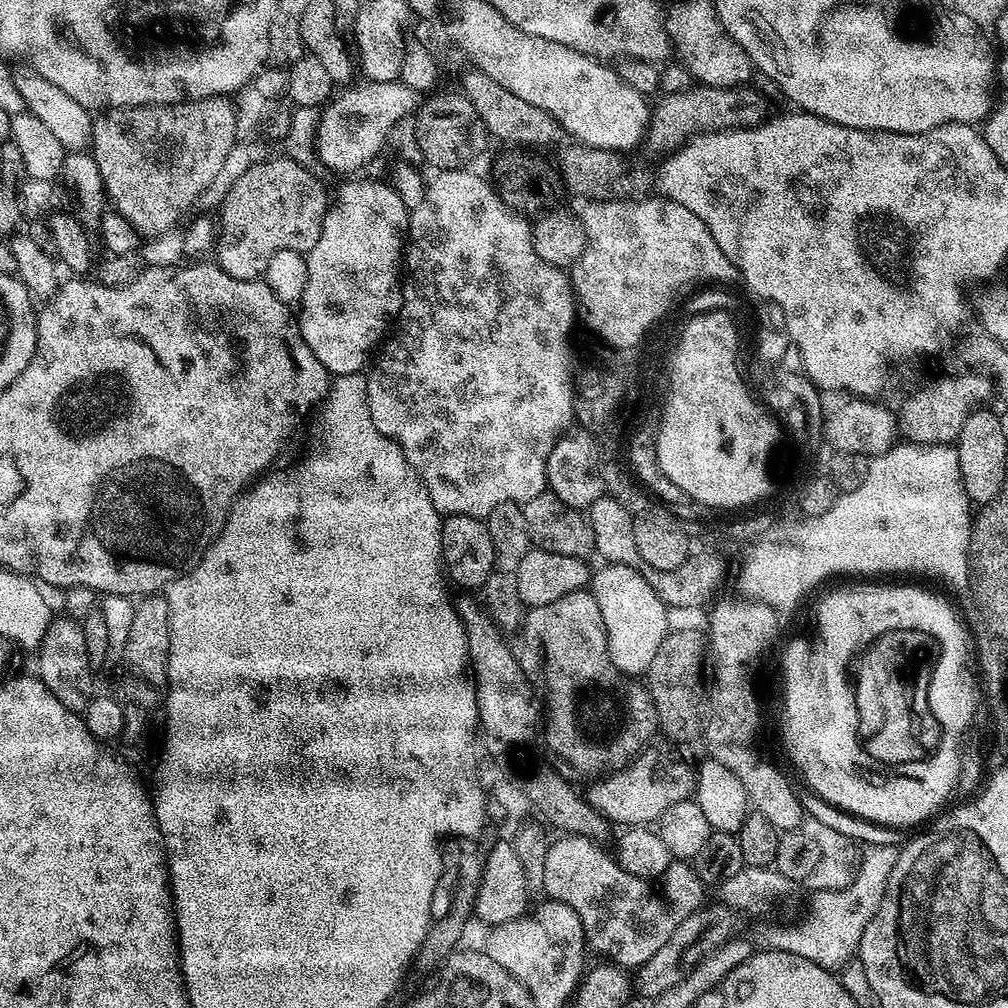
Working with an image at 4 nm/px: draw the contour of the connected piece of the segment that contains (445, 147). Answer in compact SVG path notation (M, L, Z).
M433 91L433 96L428 96L414 113L418 150L422 150L424 164L433 164L433 169L464 168L467 160L472 160L479 154L484 138L486 139L483 120L462 91L435 92Z

